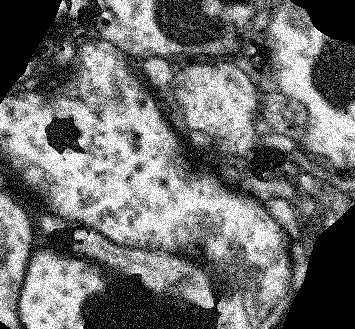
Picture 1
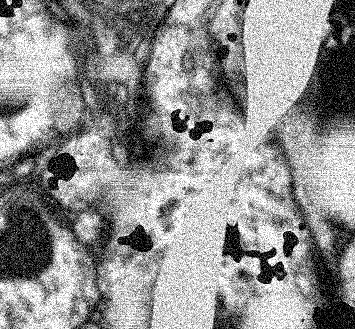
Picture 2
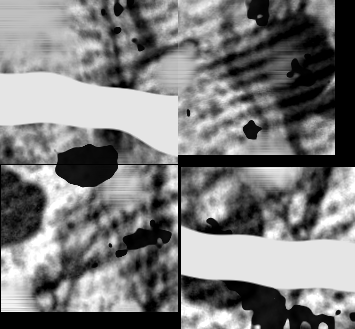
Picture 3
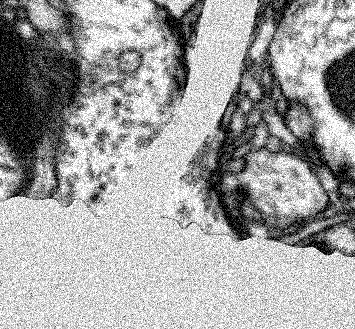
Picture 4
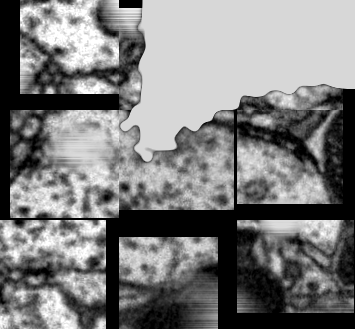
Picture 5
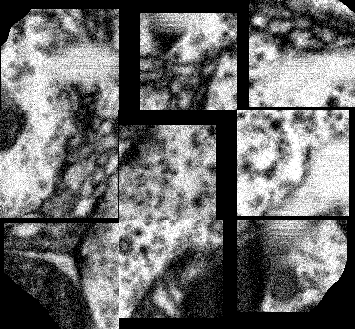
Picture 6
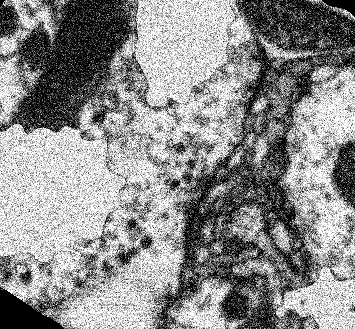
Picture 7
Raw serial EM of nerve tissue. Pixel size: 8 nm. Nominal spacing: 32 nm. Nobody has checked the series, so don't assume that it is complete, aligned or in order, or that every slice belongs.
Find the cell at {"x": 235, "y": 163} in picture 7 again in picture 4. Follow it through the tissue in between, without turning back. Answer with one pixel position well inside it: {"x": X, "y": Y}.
{"x": 236, "y": 127}

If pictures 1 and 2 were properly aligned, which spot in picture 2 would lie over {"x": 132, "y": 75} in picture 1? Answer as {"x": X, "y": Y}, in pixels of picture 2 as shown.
{"x": 110, "y": 248}

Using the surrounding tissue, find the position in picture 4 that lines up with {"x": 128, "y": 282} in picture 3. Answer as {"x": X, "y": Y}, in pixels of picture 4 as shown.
{"x": 241, "y": 157}

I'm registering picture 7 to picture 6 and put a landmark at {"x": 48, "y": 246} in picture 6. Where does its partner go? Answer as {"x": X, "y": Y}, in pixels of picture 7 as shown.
{"x": 291, "y": 63}

